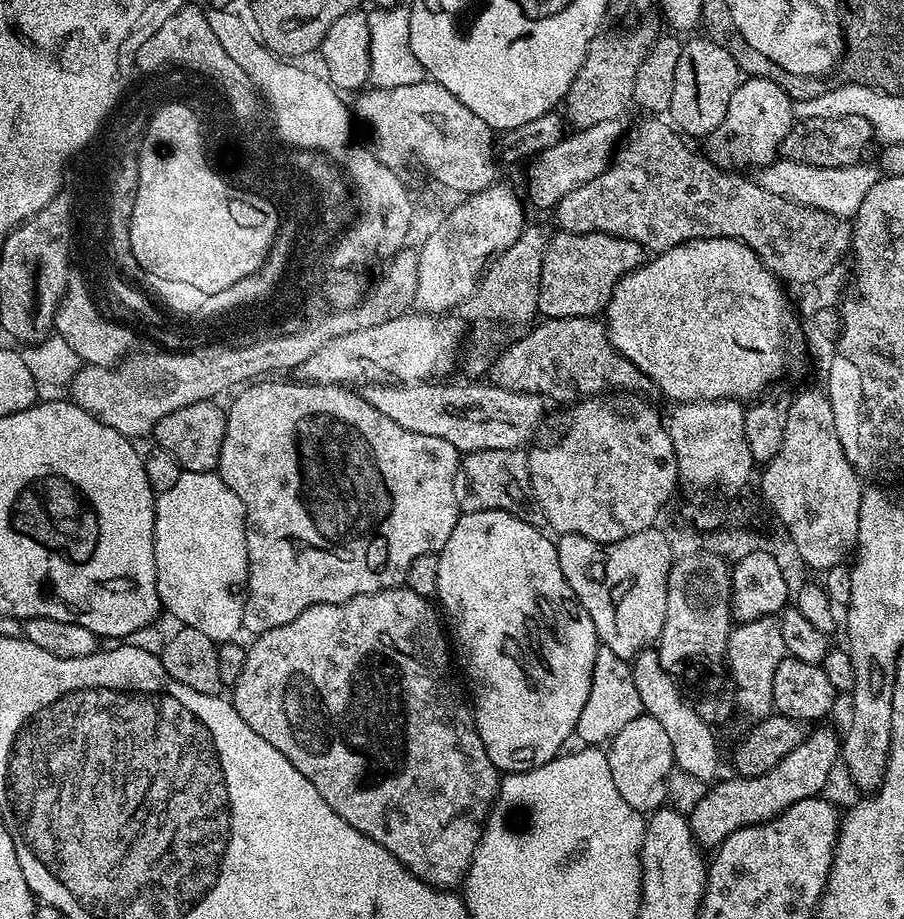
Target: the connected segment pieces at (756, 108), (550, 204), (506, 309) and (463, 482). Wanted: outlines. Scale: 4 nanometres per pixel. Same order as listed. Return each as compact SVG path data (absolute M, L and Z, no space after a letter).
M761 76L741 79L730 97L730 106L726 106L726 118L718 122L718 130L706 137L706 155L713 164L725 170L748 170L744 168L755 169L757 166L773 164L778 159L780 143L784 141L786 134L790 134L793 123L794 102L786 94L786 90L778 86L778 82L770 82Z
M618 119L610 122L598 122L598 126L572 130L565 134L557 144L542 150L539 156L531 161L530 167L532 169L528 172L528 196L532 199L533 206L536 208L548 208L548 210L555 209L559 200L566 198L566 194L570 194L570 190L598 178L598 174L605 172L610 166L610 161L621 143L622 137L625 135L626 124L624 128L624 123L623 119Z
M529 223L518 238L518 242L514 242L514 246L499 253L485 268L476 293L472 295L470 301L473 314L481 320L480 329L476 332L478 339L487 338L488 331L492 328L491 320L504 320L509 337L519 338L537 319L544 251L548 248L549 239L549 233L546 234L538 225Z
M478 450L461 459L454 478L454 498L461 513L502 510L537 526L545 523L544 514L536 505L528 473L528 452L514 450Z

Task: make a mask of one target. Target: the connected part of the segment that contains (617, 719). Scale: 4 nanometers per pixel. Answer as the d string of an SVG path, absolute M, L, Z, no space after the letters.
M604 645L597 647L590 697L587 699L586 706L582 708L576 727L576 736L578 740L582 740L581 743L588 746L605 745L617 736L618 732L631 720L643 713L637 687L629 680L625 670L625 663L617 658L610 647Z

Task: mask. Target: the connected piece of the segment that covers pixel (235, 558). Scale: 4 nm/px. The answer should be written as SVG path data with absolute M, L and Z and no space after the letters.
M181 471L178 482L174 482L174 486L170 486L170 490L159 493L156 496L156 521L154 522L155 530L155 572L156 585L158 586L158 594L161 607L170 612L183 627L199 630L202 634L206 634L208 638L217 644L233 641L240 634L244 623L244 597L248 585L248 566L249 554L246 550L246 536L244 526L244 507L238 498L238 494L234 494L234 490L230 490L230 486L226 486L226 482L215 471L210 472L186 472Z

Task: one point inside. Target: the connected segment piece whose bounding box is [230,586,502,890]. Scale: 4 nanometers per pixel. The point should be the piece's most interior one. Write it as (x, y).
(360, 696)

